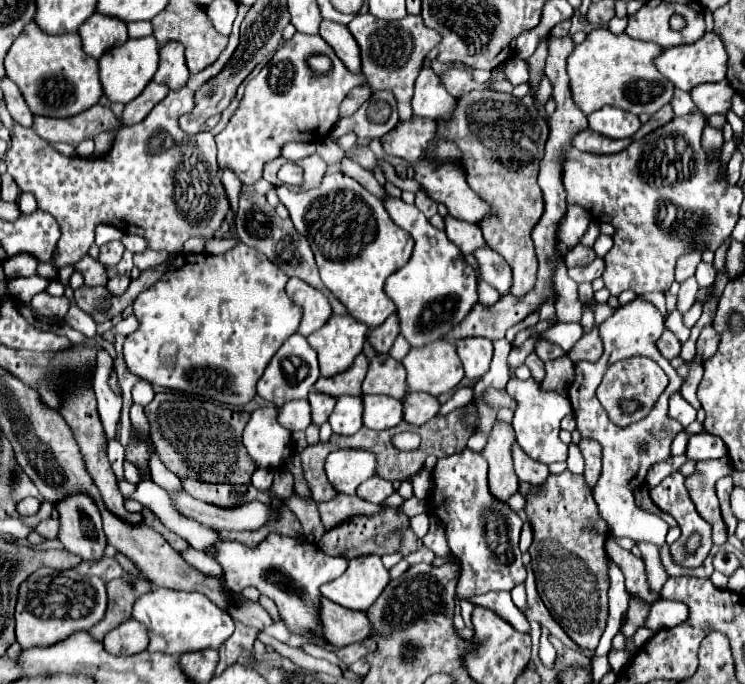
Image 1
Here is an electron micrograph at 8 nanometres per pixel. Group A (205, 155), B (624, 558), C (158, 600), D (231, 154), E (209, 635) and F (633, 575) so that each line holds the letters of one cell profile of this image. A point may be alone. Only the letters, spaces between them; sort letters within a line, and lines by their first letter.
A
B F
C E
D

